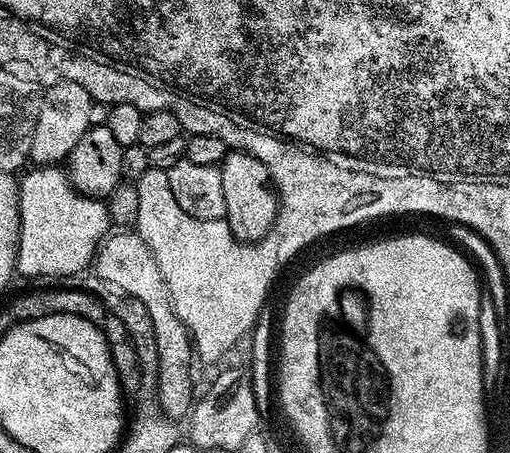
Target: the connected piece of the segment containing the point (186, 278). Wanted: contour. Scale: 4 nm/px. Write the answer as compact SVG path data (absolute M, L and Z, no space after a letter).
M185 156L173 168L166 170L150 169L144 172L138 182L135 183L137 188L137 220L134 229L137 231L139 238L153 252L157 260L157 268L161 268L161 276L165 276L165 284L171 293L171 303L175 306L175 314L183 322L183 328L191 335L194 353L203 362L219 362L239 341L246 339L252 333L255 321L259 314L265 308L263 302L267 298L267 293L271 290L271 285L275 282L275 273L281 269L281 263L277 256L277 244L275 238L268 236L261 242L254 244L244 244L235 237L234 232L229 228L226 222L227 213L225 212L225 191L221 185L221 172L218 165L206 166L205 164L193 164Z

